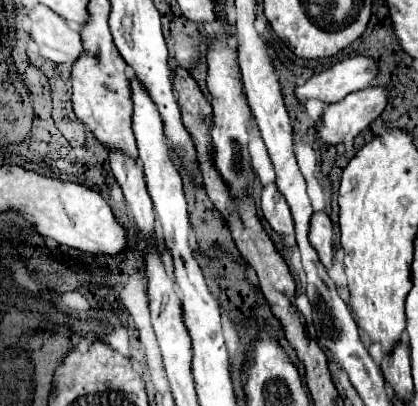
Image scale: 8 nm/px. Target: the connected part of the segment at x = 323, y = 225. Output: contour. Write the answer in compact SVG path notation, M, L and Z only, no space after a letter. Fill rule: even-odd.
M313 212L309 226L309 242L317 250L319 260L325 268L331 268L331 252L333 252L333 226L329 216L321 212Z

